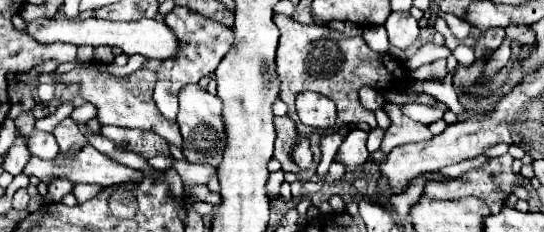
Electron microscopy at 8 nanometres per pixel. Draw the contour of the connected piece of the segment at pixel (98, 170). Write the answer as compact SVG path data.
M85 145L75 159L61 159L61 157L57 157L57 159L53 159L53 161L43 161L43 159L31 157L31 161L25 165L23 173L39 177L43 183L51 183L53 179L69 179L69 181L73 181L75 185L77 185L77 183L99 183L99 185L111 187L111 185L121 185L121 183L125 183L125 181L133 181L133 183L143 181L143 173L141 173L141 171L131 169L131 167L125 167L125 165L121 165L121 163L117 163L117 161L111 161L109 157L101 155L101 153L99 153L97 149L93 149L91 145Z

